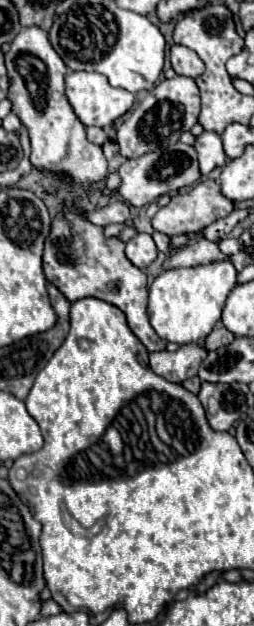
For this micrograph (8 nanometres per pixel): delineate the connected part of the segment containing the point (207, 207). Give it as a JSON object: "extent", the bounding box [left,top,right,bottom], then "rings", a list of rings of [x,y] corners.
{"extent":[153,180,233,236],"rings":[[[203,180],[197,186],[193,186],[191,190],[175,194],[167,206],[159,208],[159,212],[153,216],[153,228],[163,234],[169,234],[169,236],[197,232],[197,230],[203,230],[205,226],[217,222],[219,218],[229,216],[231,212],[233,212],[233,202],[223,198],[223,194],[219,194],[219,184],[213,180]]]}

